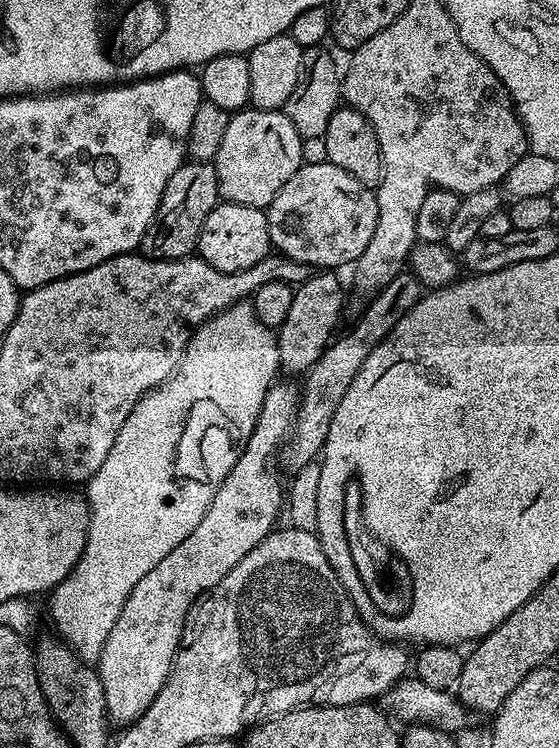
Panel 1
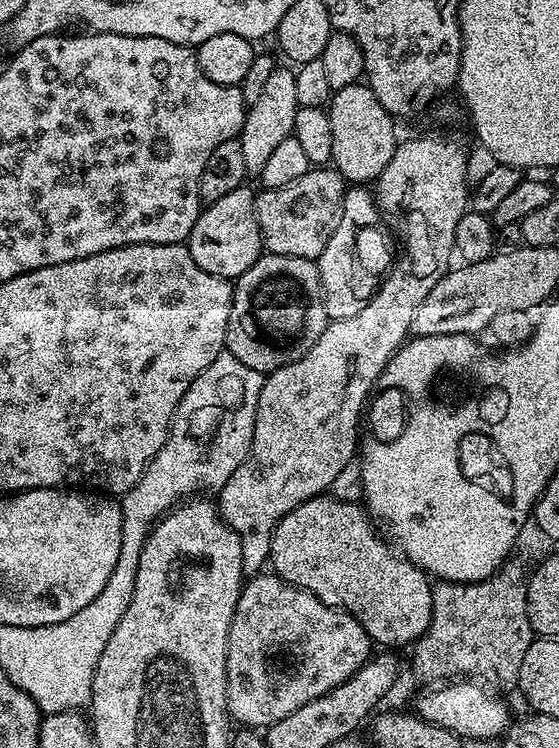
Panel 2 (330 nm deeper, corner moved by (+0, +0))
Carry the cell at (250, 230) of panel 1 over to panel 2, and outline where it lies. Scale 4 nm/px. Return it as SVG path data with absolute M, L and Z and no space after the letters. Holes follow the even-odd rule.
M248 186L235 188L230 190L230 194L218 198L218 202L207 205L194 222L186 247L190 250L194 262L202 266L202 270L224 280L235 281L237 276L250 270L250 266L254 266L254 262L262 255L253 189L248 189Z

